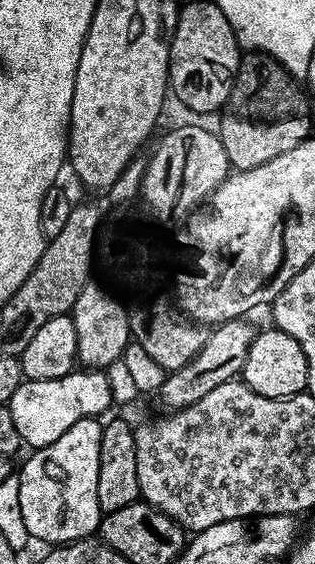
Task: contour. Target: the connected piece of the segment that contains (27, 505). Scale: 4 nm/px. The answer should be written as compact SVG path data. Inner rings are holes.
M88 417L76 421L56 441L31 450L26 464L17 472L20 485L20 510L25 528L31 540L61 545L75 543L77 539L91 538L99 530L104 512L96 497L96 481L100 481L100 437L103 436L103 422L99 418Z

